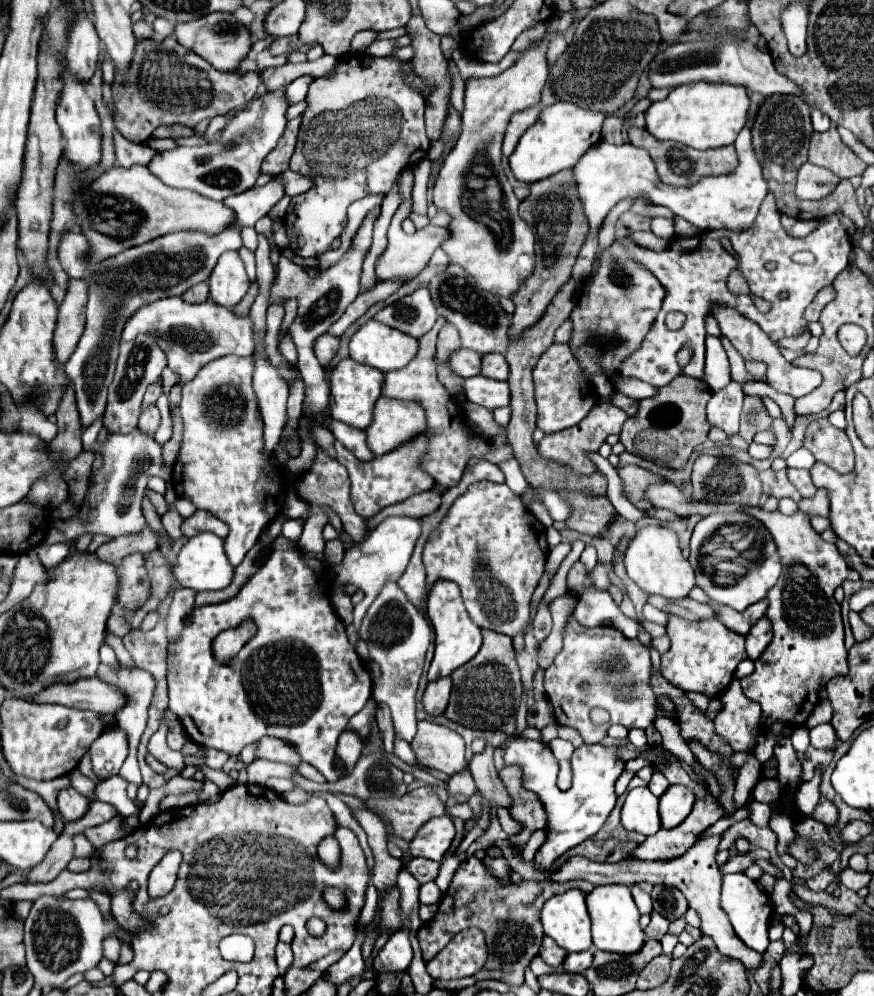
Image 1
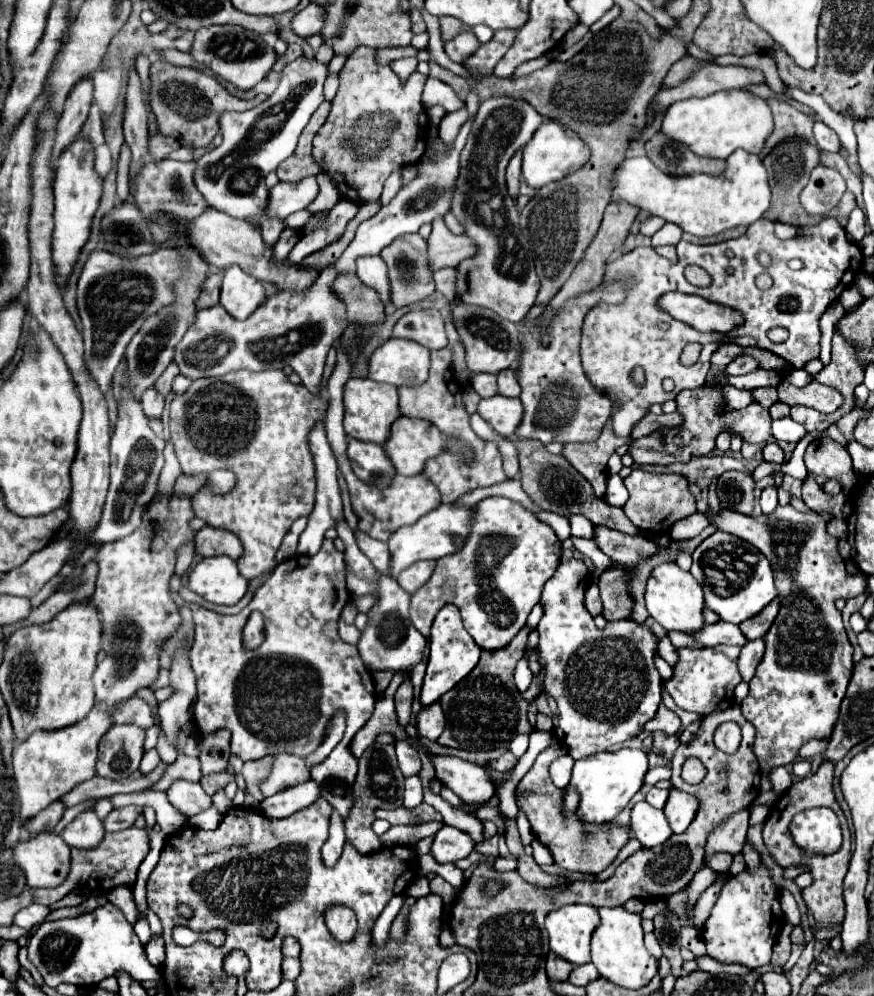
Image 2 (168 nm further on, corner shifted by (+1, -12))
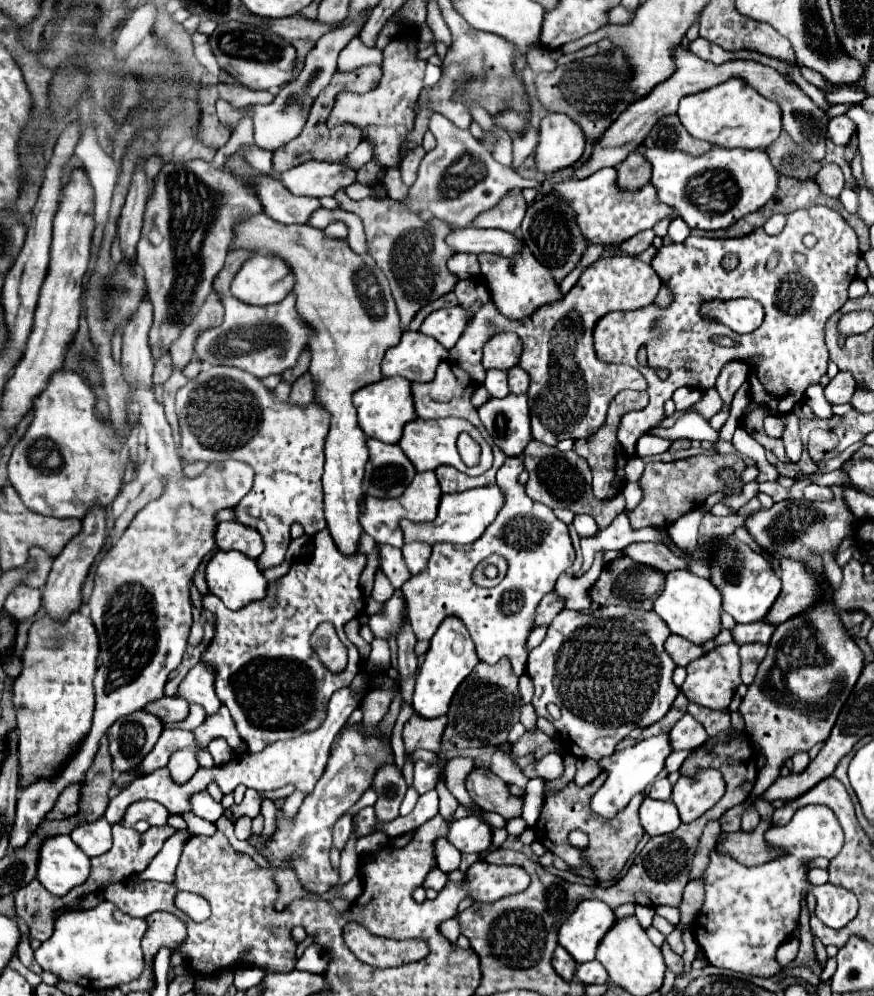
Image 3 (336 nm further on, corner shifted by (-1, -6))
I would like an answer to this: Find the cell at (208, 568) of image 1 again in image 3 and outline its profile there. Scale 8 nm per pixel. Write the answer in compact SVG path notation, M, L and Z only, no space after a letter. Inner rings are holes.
M220 550L210 558L206 566L206 582L208 582L208 590L214 596L218 596L224 602L224 606L230 610L238 610L252 600L264 598L268 586L268 582L264 580L262 572L258 570L252 558L246 558L242 552L220 552Z

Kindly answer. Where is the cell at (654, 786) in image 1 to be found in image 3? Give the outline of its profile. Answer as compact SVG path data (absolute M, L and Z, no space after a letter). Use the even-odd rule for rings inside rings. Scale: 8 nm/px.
M664 778L664 780L656 780L650 788L650 798L654 800L670 800L670 794L672 794L672 784Z

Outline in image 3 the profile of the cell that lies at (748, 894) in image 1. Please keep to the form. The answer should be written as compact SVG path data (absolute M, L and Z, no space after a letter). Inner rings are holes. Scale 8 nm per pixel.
M810 804L800 808L794 818L786 824L786 826L772 826L766 834L764 834L766 842L770 846L780 846L784 850L782 856L762 864L762 866L754 866L754 868L746 868L738 862L734 862L728 856L718 854L716 850L710 854L710 864L704 872L704 880L706 880L706 900L704 906L700 910L700 918L696 924L696 942L700 946L700 950L704 952L704 956L708 958L708 962L712 966L718 968L728 968L740 974L750 974L750 976L772 976L776 974L780 968L774 960L778 946L794 932L796 924L798 924L798 916L800 916L800 898L802 898L802 890L812 892L820 904L818 904L818 918L830 926L830 928L842 928L846 926L858 912L858 900L854 898L852 892L838 888L838 886L816 886L812 888L806 882L806 864L812 858L824 856L824 858L834 858L842 846L844 846L844 830L836 818L836 814L824 806L824 804Z

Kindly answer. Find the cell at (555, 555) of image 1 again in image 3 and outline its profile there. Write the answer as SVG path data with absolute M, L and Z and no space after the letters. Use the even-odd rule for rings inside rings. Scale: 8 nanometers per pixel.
M606 606L606 608L600 608L600 610L562 610L550 622L548 634L546 634L544 642L528 654L526 672L532 678L534 688L536 688L534 698L532 698L532 704L534 704L536 712L538 712L538 716L550 718L550 714L546 710L548 702L554 702L562 710L562 718L560 720L552 720L552 724L556 726L558 736L560 736L560 742L566 748L566 752L574 754L576 758L592 758L592 760L598 760L602 756L610 756L614 752L614 746L622 738L626 738L636 726L650 726L650 724L658 722L660 718L664 718L664 714L670 710L670 706L672 706L672 702L674 702L674 698L678 694L678 688L672 682L672 672L674 672L676 664L672 662L672 658L664 650L664 640L668 638L668 634L670 634L670 630L666 630L666 624L662 622L662 618L658 618L658 614L654 614L652 610L650 612L646 612L646 610L626 610L624 606Z

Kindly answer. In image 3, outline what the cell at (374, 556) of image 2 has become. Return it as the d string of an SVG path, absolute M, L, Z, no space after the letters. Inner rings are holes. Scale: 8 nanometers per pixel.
M378 544L378 552L380 552L380 568L384 570L384 574L392 582L392 586L400 588L412 576L406 570L406 564L402 562L400 548L394 548L388 544Z

